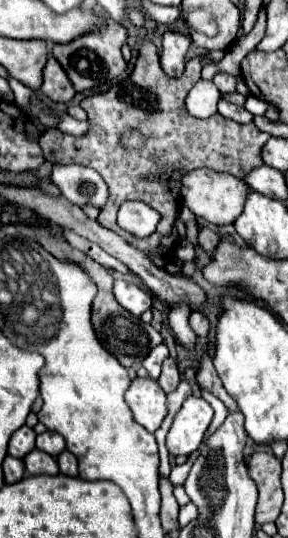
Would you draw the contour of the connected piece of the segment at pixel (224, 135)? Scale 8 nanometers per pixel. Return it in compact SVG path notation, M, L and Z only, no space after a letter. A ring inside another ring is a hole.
M145 42L133 74L125 80L127 84L117 84L109 92L89 96L81 102L83 110L89 114L89 134L77 138L59 130L45 130L39 138L43 156L53 164L83 164L103 176L109 186L109 200L107 206L99 212L99 224L117 232L121 238L149 256L159 248L159 238L171 234L171 226L179 212L179 190L183 174L195 168L211 168L217 172L233 174L237 178L245 178L247 172L253 170L253 166L263 164L261 148L269 140L269 134L257 130L255 124L235 124L221 114L215 114L209 120L197 120L189 116L185 108L185 96L201 78L201 58L203 56L189 60L181 78L171 78L161 70L155 44ZM131 130L137 130L145 138L143 148L127 150L119 144L121 136L129 134ZM123 200L141 200L155 208L161 214L157 232L139 239L121 230L117 224L117 210Z

